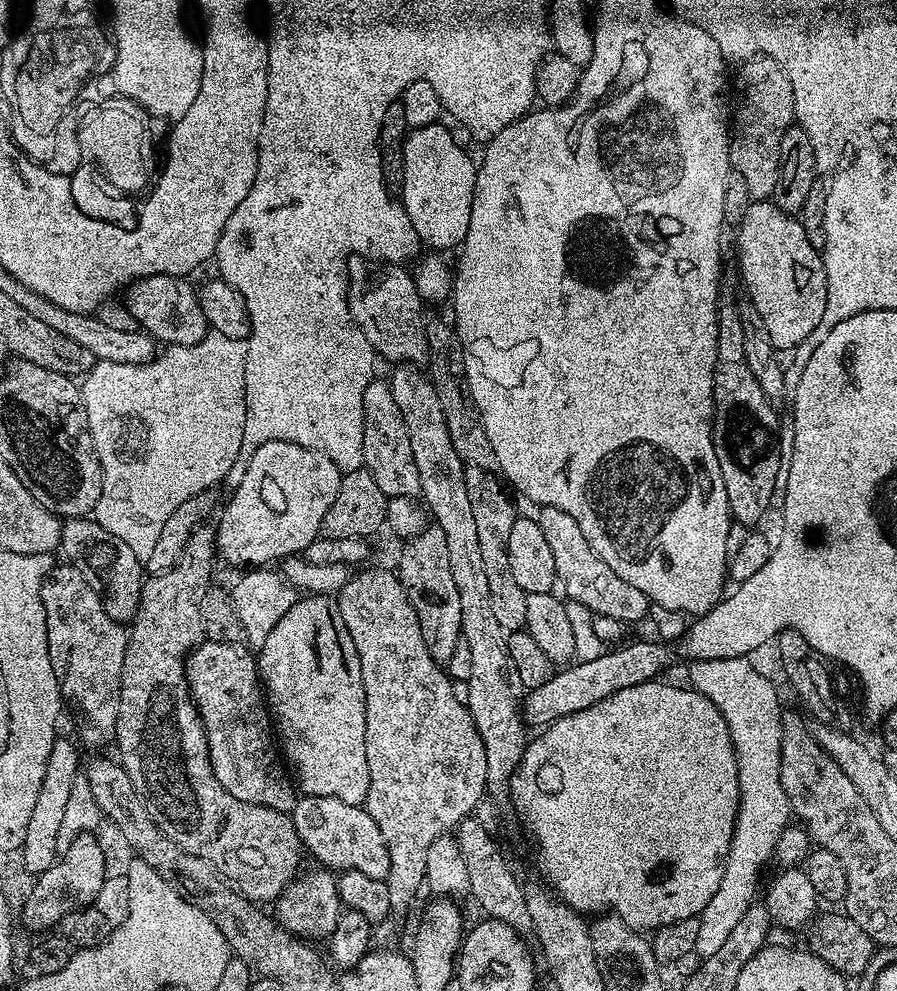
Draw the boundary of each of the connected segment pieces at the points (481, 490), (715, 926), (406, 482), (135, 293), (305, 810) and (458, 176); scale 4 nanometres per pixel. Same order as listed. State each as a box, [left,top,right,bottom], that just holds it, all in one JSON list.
[[464,464,528,632],[689,656,793,958],[360,378,420,498],[122,276,210,346],[290,795,390,880],[402,122,478,250]]

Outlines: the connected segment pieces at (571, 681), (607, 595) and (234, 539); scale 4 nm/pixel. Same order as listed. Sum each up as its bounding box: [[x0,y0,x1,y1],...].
[[522,640,665,726],[538,508,650,626],[215,440,341,566]]

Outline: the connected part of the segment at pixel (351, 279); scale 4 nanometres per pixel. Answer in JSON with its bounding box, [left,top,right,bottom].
[348,256,428,365]

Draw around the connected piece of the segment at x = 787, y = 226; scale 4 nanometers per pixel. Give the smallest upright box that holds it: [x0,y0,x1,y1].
[740,199,828,350]

